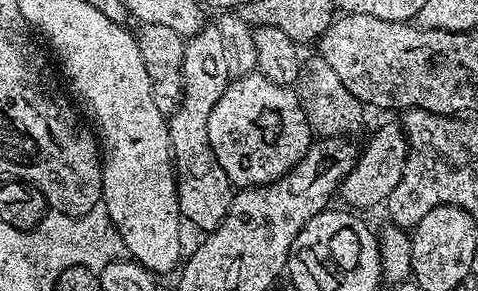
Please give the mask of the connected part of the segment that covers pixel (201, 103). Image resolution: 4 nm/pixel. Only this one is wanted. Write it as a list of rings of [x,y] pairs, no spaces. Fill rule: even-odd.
[[[206,25],[197,35],[189,36],[185,40],[184,49],[184,93],[180,105],[168,116],[170,128],[170,153],[174,157],[174,176],[178,178],[178,211],[183,220],[194,227],[199,227],[202,233],[214,231],[224,221],[228,213],[228,205],[232,205],[236,194],[230,182],[228,173],[216,161],[216,153],[212,153],[212,141],[208,141],[208,117],[212,117],[212,109],[216,109],[216,101],[224,97],[224,89],[230,84],[231,78],[226,68],[224,48],[220,42],[217,26]]]

